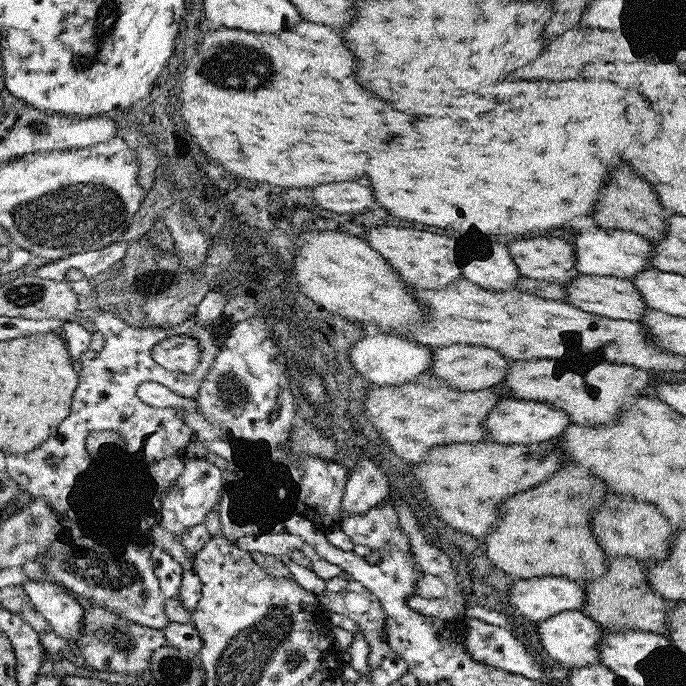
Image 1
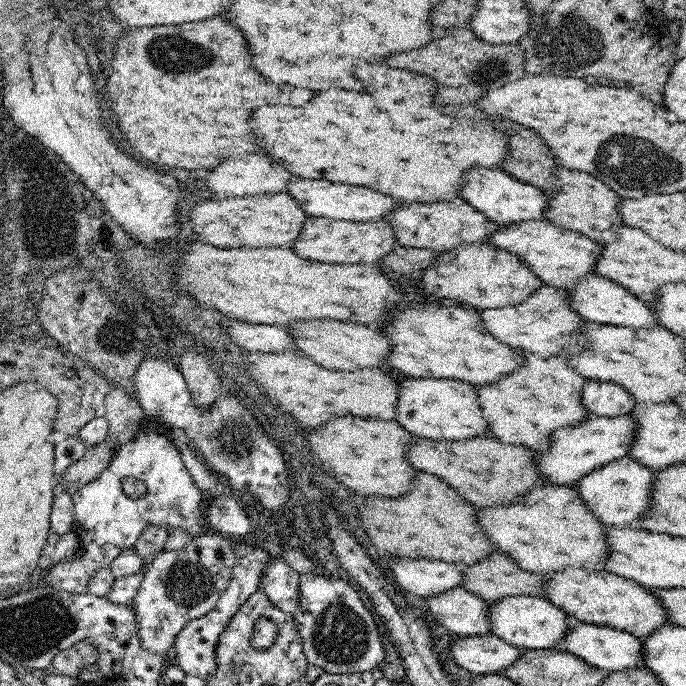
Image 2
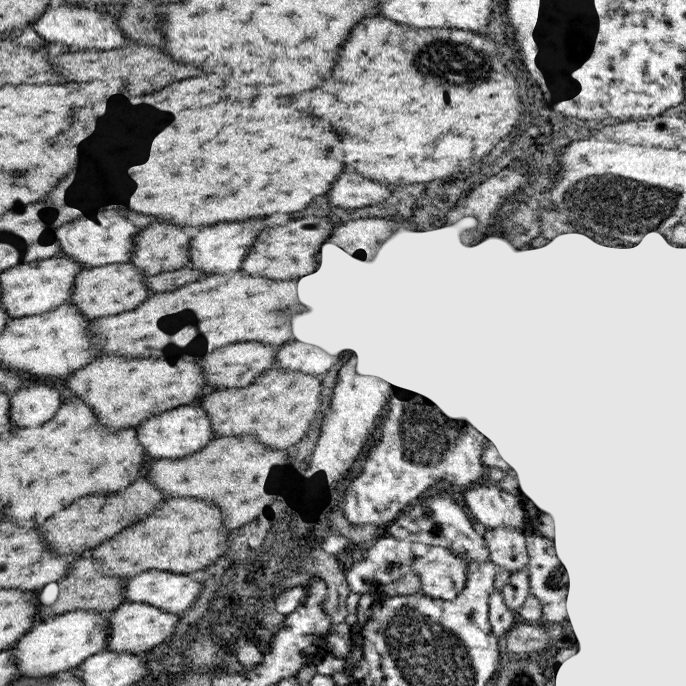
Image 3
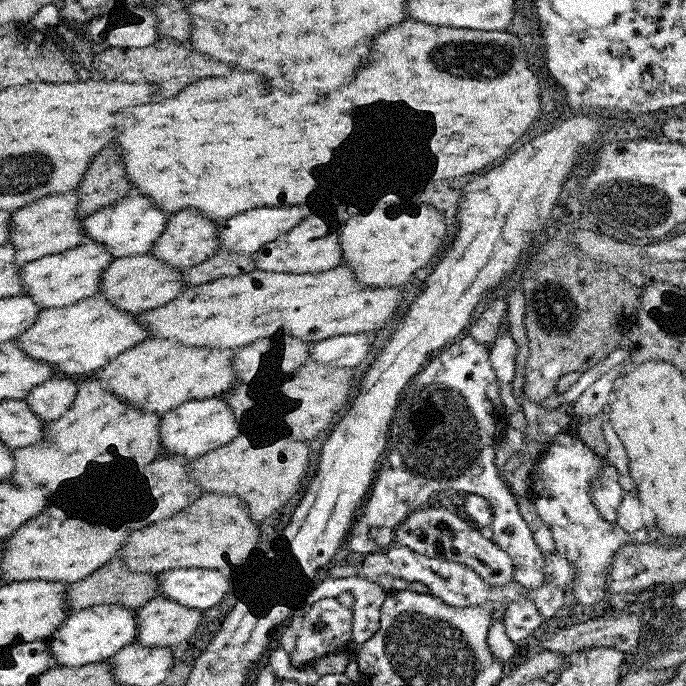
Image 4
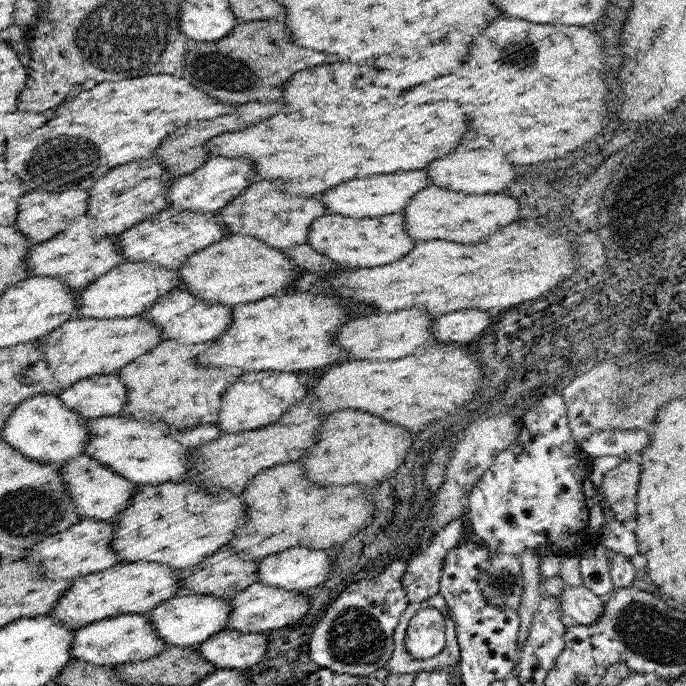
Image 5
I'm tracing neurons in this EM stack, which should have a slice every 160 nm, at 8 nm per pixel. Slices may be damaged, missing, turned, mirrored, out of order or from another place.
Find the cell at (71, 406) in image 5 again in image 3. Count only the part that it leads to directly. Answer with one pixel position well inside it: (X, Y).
(32, 406)

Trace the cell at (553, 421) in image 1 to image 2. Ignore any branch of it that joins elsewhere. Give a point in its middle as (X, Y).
(436, 409)

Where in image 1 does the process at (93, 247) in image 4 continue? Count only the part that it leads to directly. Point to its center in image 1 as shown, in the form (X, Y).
(685, 297)

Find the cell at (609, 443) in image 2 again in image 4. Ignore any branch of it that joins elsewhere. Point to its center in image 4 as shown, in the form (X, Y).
(15, 427)

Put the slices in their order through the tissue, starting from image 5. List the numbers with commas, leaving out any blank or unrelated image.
5, 2, 4, 3, 1

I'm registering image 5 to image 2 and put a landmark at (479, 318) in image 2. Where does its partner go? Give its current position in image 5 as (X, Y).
(206, 318)

